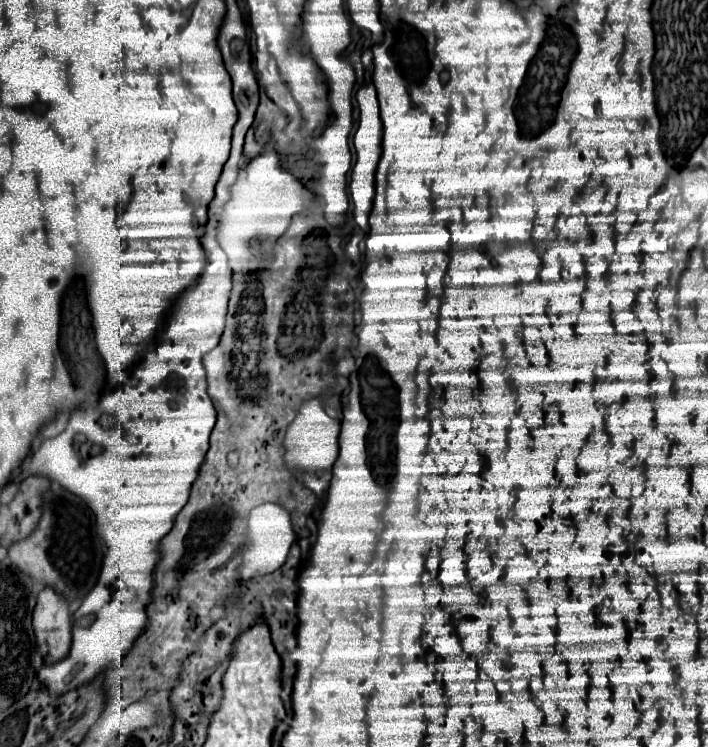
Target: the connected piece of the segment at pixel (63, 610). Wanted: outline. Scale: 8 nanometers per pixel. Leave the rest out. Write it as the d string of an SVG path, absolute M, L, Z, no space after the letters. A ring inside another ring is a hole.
M42 589L34 607L32 625L36 633L38 651L46 663L62 661L72 645L72 629L68 617L68 603L56 597L52 589Z

